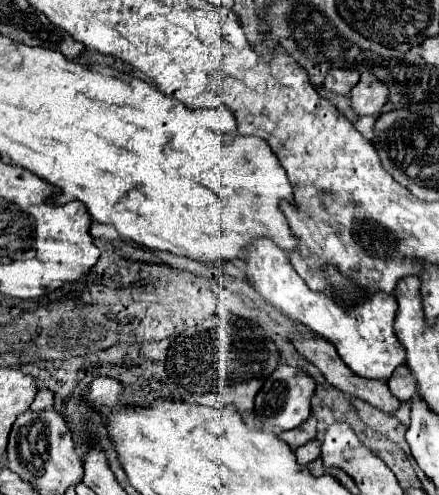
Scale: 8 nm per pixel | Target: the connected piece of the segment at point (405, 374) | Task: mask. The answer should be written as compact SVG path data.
M400 365L392 373L392 377L388 379L388 387L390 387L392 395L404 403L414 395L414 383L410 383L410 371L406 365Z

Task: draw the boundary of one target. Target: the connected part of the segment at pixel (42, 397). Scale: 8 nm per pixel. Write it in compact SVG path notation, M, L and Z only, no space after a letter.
M40 389L36 393L34 403L30 405L30 411L46 411L46 409L52 409L52 391Z

